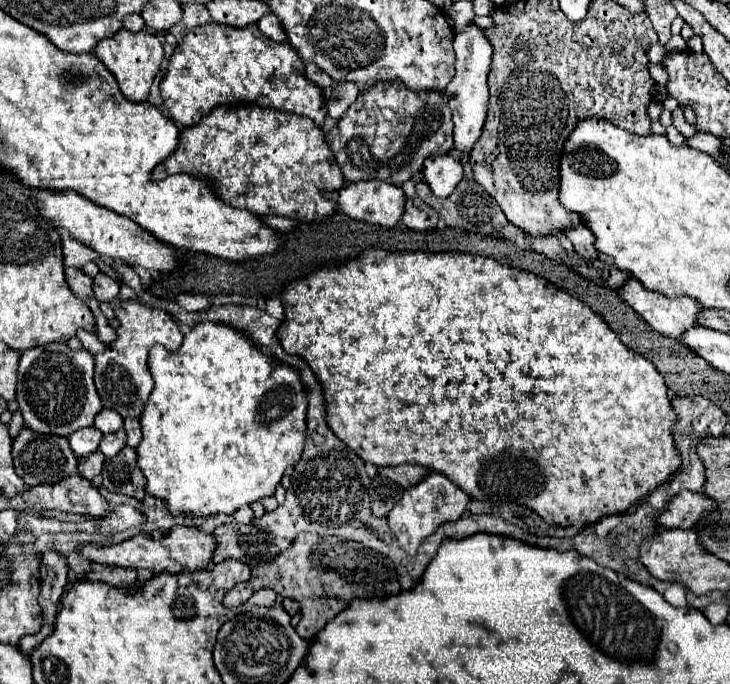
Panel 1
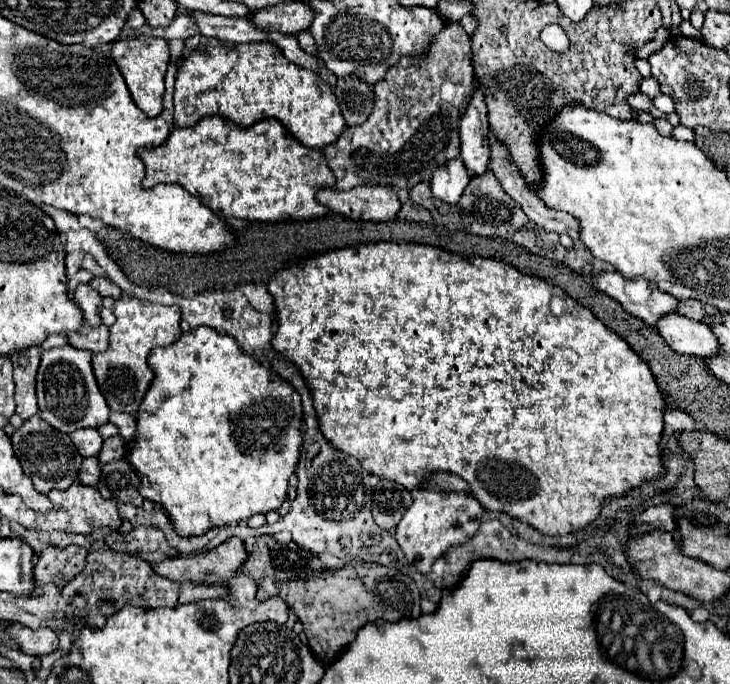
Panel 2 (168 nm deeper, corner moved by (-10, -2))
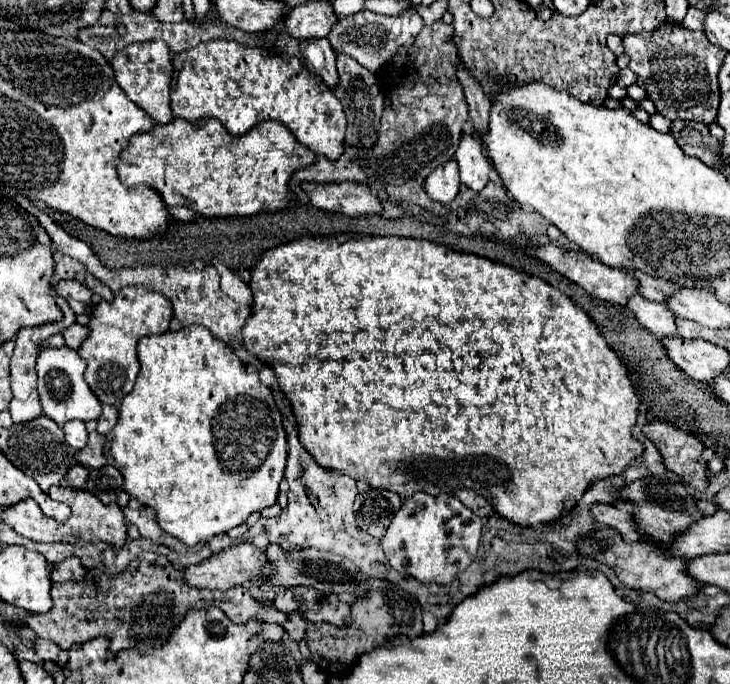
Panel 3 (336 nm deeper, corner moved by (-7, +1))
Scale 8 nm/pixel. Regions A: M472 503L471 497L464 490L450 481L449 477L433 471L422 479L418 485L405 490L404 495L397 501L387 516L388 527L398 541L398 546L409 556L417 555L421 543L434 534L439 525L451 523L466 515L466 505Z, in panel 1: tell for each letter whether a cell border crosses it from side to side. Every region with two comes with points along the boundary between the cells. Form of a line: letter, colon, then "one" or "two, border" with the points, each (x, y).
A: one

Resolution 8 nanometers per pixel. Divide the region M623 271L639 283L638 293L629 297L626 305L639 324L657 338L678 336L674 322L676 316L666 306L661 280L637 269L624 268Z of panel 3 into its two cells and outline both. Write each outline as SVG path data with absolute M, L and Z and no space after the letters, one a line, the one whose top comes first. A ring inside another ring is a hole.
M624 268L623 271L637 280L639 283L638 293L640 295L651 301L666 304L665 290L661 288L661 280L659 278L650 276L650 274L638 271L637 269Z
M636 293L629 297L626 307L632 310L639 324L657 338L678 336L674 322L676 316L666 304L651 301Z

